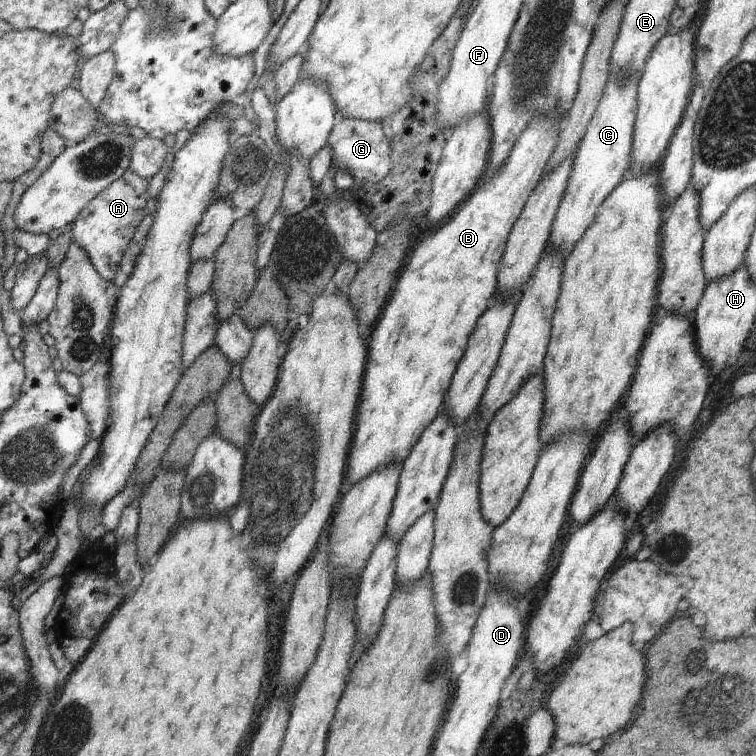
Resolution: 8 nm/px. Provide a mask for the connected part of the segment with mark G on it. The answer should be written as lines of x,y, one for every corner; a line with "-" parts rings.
344,117
330,132
327,144
332,150
333,164
337,170
347,170
354,178
355,184
348,191
337,191
345,199
352,199
354,190
359,190
365,183
376,183
392,172
391,156
393,151
387,142
383,126
378,121

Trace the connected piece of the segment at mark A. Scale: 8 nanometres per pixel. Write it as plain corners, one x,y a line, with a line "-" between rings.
129,170
105,190
102,190
82,210
76,221
71,225
72,241
86,252
92,267
101,275
102,279
112,281
116,268
122,256
132,241
138,226
144,217
144,208
147,204
147,189
149,182
140,179
132,170

